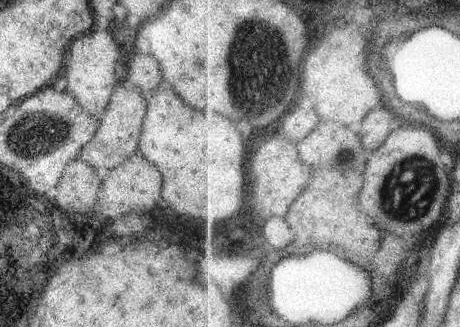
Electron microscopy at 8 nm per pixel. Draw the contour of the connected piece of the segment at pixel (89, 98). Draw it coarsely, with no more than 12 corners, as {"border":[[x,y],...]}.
{"border":[[106,29],[75,38],[65,92],[91,115],[110,103],[121,47]]}

